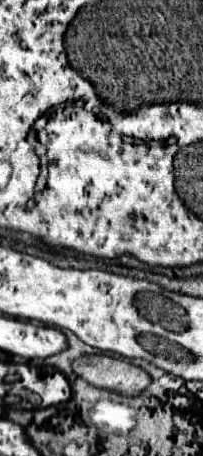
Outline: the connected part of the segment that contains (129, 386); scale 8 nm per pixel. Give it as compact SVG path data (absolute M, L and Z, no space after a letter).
M106 354L82 356L72 362L72 370L76 376L98 388L116 390L126 396L142 394L150 382L150 376L142 368Z

